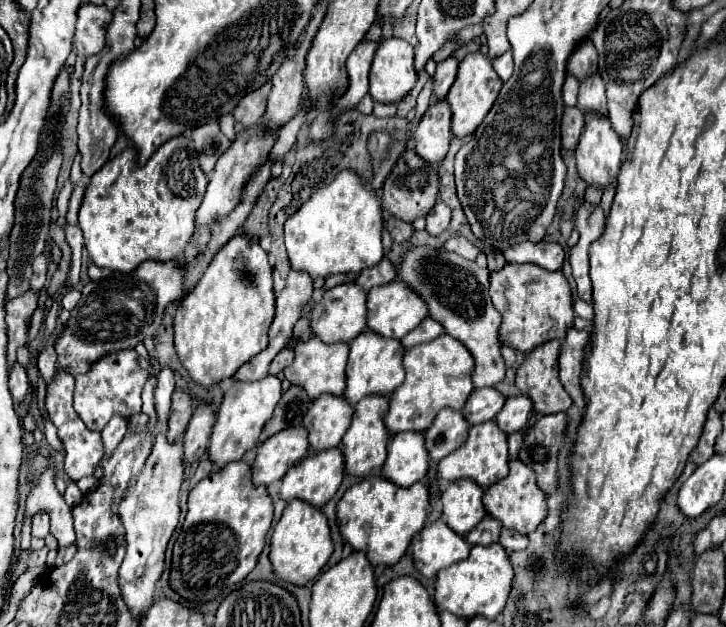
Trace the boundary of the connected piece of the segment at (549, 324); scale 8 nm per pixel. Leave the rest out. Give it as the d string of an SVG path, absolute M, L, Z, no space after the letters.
M506 264L500 272L490 276L490 298L494 308L502 314L500 342L524 354L544 342L564 340L568 328L574 326L572 290L562 270L550 272L534 264Z

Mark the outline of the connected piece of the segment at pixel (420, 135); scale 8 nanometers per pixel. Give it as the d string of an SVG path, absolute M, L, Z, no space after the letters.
M446 98L434 100L414 130L416 154L428 162L442 162L450 146L452 112Z

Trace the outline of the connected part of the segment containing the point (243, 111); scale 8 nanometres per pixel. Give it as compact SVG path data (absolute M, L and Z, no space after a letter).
M266 82L262 88L246 94L246 98L242 98L242 102L232 112L236 122L240 122L244 128L250 128L254 122L258 122L258 118L264 114L270 88L272 88L272 84Z

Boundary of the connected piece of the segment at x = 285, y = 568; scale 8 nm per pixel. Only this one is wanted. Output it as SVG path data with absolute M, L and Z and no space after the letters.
M302 500L288 502L272 534L270 560L272 560L274 572L286 582L292 582L298 586L308 584L318 576L318 572L324 568L332 552L334 552L334 544L332 544L326 514Z

